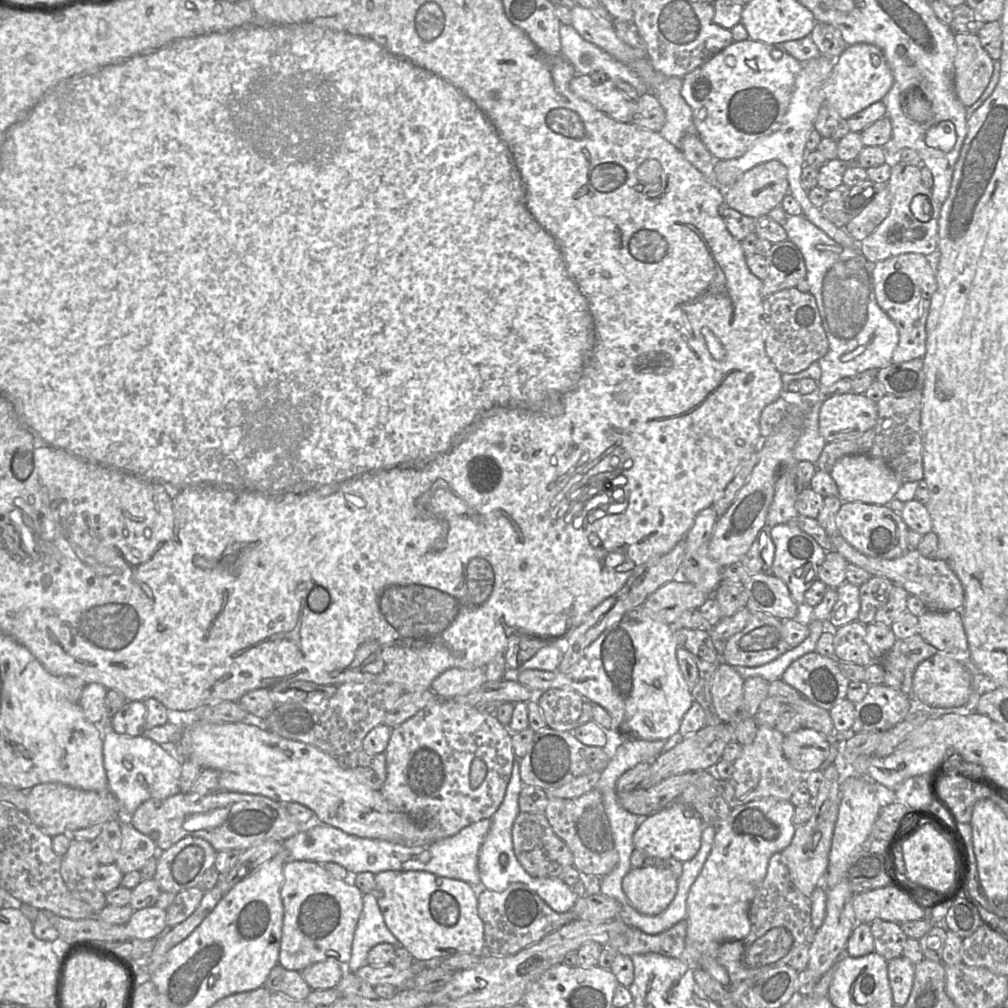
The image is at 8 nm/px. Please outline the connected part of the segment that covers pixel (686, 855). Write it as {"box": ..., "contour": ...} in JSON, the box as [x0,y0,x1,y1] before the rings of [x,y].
{"box":[633,801,705,860],"contour":[[[675,801],[669,806],[643,818],[633,835],[634,847],[658,858],[691,860],[699,851],[705,824],[699,813],[689,804]]]}

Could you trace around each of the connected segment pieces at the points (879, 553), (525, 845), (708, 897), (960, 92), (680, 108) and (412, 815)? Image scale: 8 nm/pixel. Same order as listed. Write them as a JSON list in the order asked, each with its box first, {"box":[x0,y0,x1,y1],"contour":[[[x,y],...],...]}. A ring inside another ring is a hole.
[{"box":[836,502,910,560],"contour":[[[842,502],[836,515],[838,535],[860,553],[878,559],[891,560],[904,555],[910,548],[907,542],[908,527],[899,513],[886,505],[863,502]]]},{"box":[512,812,573,878],"contour":[[[520,812],[512,826],[513,850],[524,870],[536,878],[559,878],[564,869],[573,866],[573,855],[554,833],[544,814]]]},{"box":[686,798,796,987],"contour":[[[761,798],[731,810],[728,818],[716,829],[711,852],[702,871],[690,888],[687,898],[686,949],[697,967],[708,973],[721,985],[728,987],[729,975],[718,962],[718,951],[726,941],[742,940],[751,930],[749,909],[759,885],[764,880],[770,858],[787,848],[794,836],[796,825],[793,823],[795,806],[790,800]]]},{"box":[954,34,994,107],"contour":[[[955,34],[954,90],[966,107],[985,91],[993,74],[994,61],[981,46],[976,34]]]},{"box":[652,77,695,148],"contour":[[[667,77],[652,89],[663,107],[666,121],[659,134],[679,148],[681,139],[688,133],[695,133],[692,110],[681,95],[682,78]]]},{"box":[380,698,515,844],"contour":[[[438,698],[391,730],[384,752],[387,777],[380,792],[392,806],[411,819],[419,831],[419,843],[431,844],[453,836],[472,823],[491,819],[500,807],[515,760],[511,735],[496,716],[481,713],[475,706],[461,704],[454,699]],[[474,759],[482,760],[487,767],[486,776],[477,787],[470,784],[470,768]]]}]

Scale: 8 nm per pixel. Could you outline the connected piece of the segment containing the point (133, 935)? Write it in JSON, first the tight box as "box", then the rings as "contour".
{"box":[125,906,168,940],"contour":[[[157,906],[135,910],[125,927],[130,940],[156,939],[168,928],[166,911]]]}

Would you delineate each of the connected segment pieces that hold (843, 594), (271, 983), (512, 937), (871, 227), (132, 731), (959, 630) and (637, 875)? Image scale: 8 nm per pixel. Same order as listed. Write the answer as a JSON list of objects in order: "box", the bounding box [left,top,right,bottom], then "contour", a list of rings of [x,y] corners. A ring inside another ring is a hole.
[{"box":[829,582,860,627],"contour":[[[845,582],[837,589],[837,600],[829,620],[835,627],[857,621],[860,611],[859,586]]]},{"box":[264,964,312,1001],"contour":[[[279,964],[269,973],[264,987],[299,1001],[305,1001],[312,991],[301,972],[286,970]]]},{"box":[478,883,576,956],"contour":[[[512,883],[503,892],[483,889],[478,897],[478,915],[484,924],[486,953],[510,956],[544,936],[576,920],[572,911],[553,911],[534,891],[523,883]]]},{"box":[844,184,890,244],"contour":[[[884,184],[864,209],[850,219],[844,229],[859,244],[882,223],[889,212],[890,192],[887,184]]]},{"box":[110,701,146,736],"contour":[[[126,701],[110,719],[112,729],[122,735],[141,736],[146,729],[146,707],[143,701]]]},{"box":[917,610,968,653],"contour":[[[960,610],[926,611],[917,618],[919,634],[938,651],[958,649],[968,653]]]},{"box":[622,868,678,916],"contour":[[[632,868],[622,881],[630,905],[648,916],[663,912],[674,899],[677,888],[678,877],[666,868]]]}]

